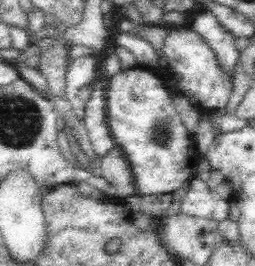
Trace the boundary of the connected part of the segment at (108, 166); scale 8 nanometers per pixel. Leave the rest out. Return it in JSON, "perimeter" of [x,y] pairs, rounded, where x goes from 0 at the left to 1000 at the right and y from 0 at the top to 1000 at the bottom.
{"perimeter":[[[463,549],[396,590],[392,639],[396,662],[451,699],[463,744],[533,729],[510,613]]]}

